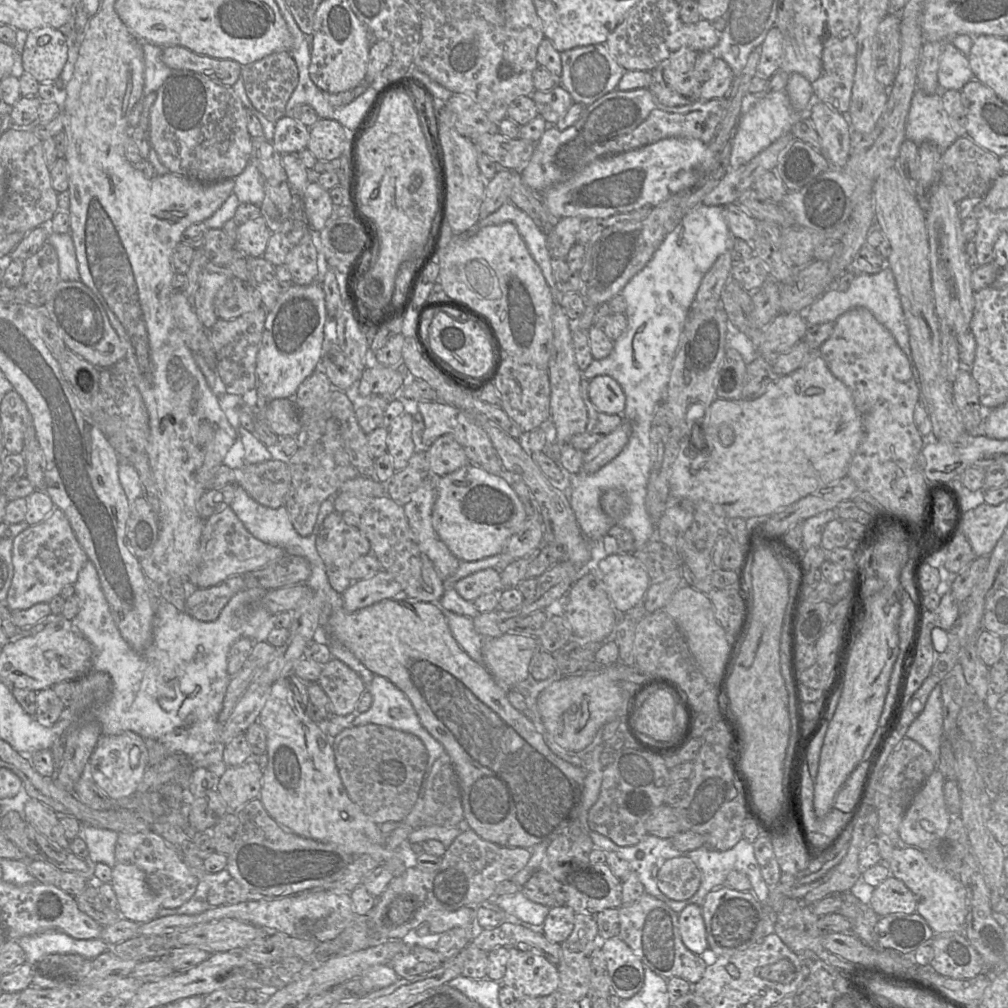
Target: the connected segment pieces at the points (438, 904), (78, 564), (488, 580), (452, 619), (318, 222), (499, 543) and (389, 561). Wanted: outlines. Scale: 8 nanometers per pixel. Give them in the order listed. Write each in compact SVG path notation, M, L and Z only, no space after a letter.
M472 829L462 832L446 849L436 870L424 872L408 863L405 872L392 879L369 913L372 929L381 940L402 940L434 912L491 904L496 886L502 881L512 880L527 865L530 857L531 849L494 844L482 839Z
M55 508L42 522L29 526L15 537L12 560L14 575L5 602L11 611L18 611L29 609L38 603L49 603L55 596L60 595L66 585L73 585L77 581L79 571L89 558L80 546L65 513Z
M488 568L459 580L454 585L454 589L464 600L473 602L482 595L499 594L503 586L500 572Z
M441 608L449 628L459 646L476 662L483 663L484 638L474 628L473 619Z
M308 182L301 193L310 230L318 233L333 215L334 204L329 191L317 182Z
M472 463L436 477L436 487L432 524L439 538L460 561L478 561L502 553L509 538L527 519L524 506L509 482Z
M338 492L334 507L343 520L357 527L369 540L371 552L383 569L402 586L403 594L420 602L438 603L445 592L445 583L438 576L432 561L424 554L410 528L404 507L389 496L365 497L351 492Z

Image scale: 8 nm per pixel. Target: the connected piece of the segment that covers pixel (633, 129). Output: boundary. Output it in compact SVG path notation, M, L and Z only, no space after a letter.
M648 88L615 89L585 107L579 119L560 131L549 124L535 144L530 160L521 169L522 181L542 195L548 188L565 182L593 160L653 144L665 138L693 138L709 144L727 111L725 97L697 100L683 106L661 104Z

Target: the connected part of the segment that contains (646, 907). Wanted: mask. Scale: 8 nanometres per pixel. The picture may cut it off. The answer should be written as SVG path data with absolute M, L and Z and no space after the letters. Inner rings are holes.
M645 892L634 903L620 906L619 920L619 937L641 959L645 967L666 980L679 977L693 986L702 978L707 963L685 946L679 932L679 914L665 902Z

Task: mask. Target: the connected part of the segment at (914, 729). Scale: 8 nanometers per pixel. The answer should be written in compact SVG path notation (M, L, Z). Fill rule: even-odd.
M941 683L937 684L931 691L926 701L924 710L920 713L917 719L915 719L914 722L910 725L906 732L906 737L919 743L931 754L931 757L937 769L937 764L940 760L940 745L944 737Z

